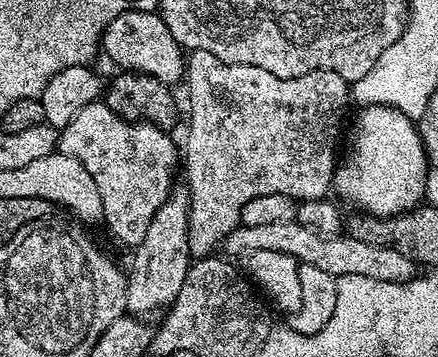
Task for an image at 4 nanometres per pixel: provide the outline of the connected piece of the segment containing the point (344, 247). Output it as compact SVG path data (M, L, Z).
M299 220L264 224L261 227L240 224L238 229L234 229L227 236L225 253L228 258L243 259L253 251L281 251L281 255L293 255L293 259L297 259L300 265L321 267L321 271L329 271L329 275L337 279L345 275L366 275L369 279L401 283L412 281L417 276L415 261L401 255L401 251L393 251L389 247L377 247L373 243L361 243L350 235L323 237L317 230L302 225Z

